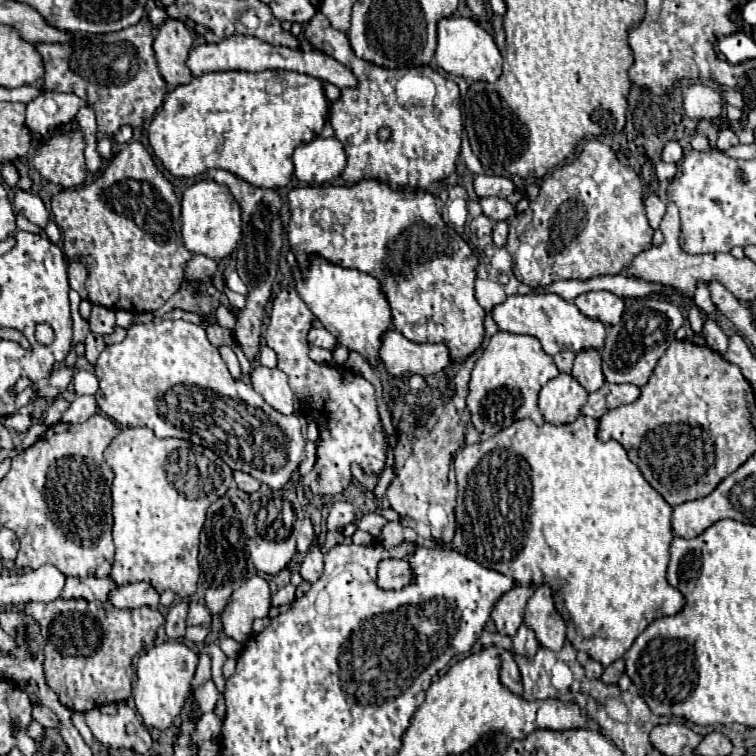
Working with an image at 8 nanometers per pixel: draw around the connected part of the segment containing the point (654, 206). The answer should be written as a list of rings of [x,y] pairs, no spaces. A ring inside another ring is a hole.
[[[650,194],[644,198],[644,206],[646,206],[646,216],[648,216],[648,222],[650,226],[656,230],[662,222],[662,216],[666,212],[666,202],[662,202],[656,194]]]

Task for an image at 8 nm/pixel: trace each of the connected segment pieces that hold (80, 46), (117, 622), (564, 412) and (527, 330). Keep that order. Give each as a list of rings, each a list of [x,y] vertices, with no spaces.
[[[142,16],[138,24],[128,26],[118,32],[108,34],[78,34],[68,42],[38,42],[36,50],[42,56],[44,62],[44,84],[42,90],[54,90],[54,92],[72,92],[78,98],[82,98],[88,108],[96,114],[98,120],[98,132],[112,138],[120,126],[140,126],[146,118],[154,116],[154,112],[162,106],[168,88],[164,78],[158,72],[152,42],[158,36],[158,26],[150,22],[148,16]]]
[[[52,600],[52,602],[30,602],[24,606],[24,612],[32,616],[42,630],[44,636],[44,672],[48,686],[58,696],[58,700],[76,712],[88,712],[94,706],[100,708],[104,704],[122,704],[132,692],[130,676],[132,676],[132,658],[142,650],[153,645],[156,632],[162,626],[164,618],[156,608],[138,608],[138,610],[114,610],[108,602],[82,602],[82,600]]]
[[[558,374],[550,380],[538,396],[538,406],[544,414],[544,420],[550,424],[568,424],[578,414],[586,402],[588,392],[578,384],[572,374]]]
[[[526,294],[526,296],[508,296],[502,304],[494,306],[492,318],[500,330],[514,332],[514,334],[530,334],[540,340],[546,354],[554,356],[562,350],[578,352],[582,348],[602,348],[606,326],[602,322],[586,318],[574,302],[562,300],[556,294]]]

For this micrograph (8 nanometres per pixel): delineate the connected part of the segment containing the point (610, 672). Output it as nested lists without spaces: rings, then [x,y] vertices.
[[[618,660],[618,662],[610,664],[610,666],[604,670],[604,674],[602,674],[600,680],[602,680],[604,684],[616,684],[622,674],[624,674],[624,660]]]

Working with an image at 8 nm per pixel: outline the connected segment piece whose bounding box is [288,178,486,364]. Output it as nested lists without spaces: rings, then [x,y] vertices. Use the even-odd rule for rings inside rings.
[[[360,180],[354,186],[304,186],[294,188],[288,194],[290,202],[290,224],[288,242],[300,264],[306,264],[310,254],[320,254],[326,260],[344,268],[356,268],[368,272],[380,282],[390,310],[392,324],[408,340],[426,344],[446,344],[452,362],[462,364],[472,356],[484,340],[484,308],[474,296],[474,280],[478,258],[470,246],[450,230],[436,206],[436,198],[426,190],[394,190],[382,180]]]

